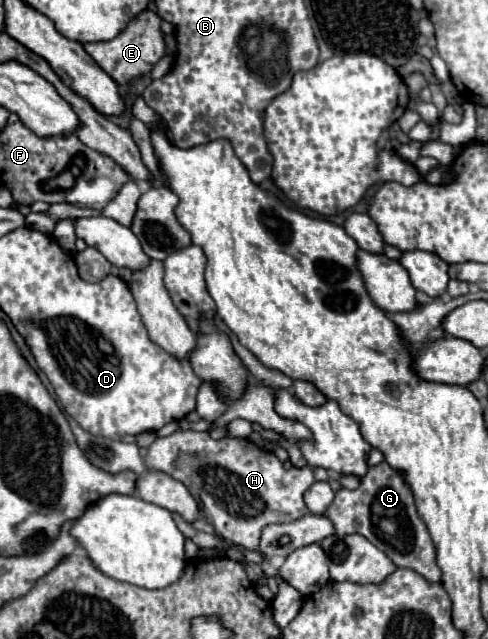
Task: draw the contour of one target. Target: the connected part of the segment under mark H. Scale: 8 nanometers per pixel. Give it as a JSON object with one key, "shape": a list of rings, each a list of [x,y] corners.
{"shape":[[[179,429],[169,437],[161,437],[161,439],[153,441],[153,445],[147,451],[145,465],[147,465],[147,469],[165,471],[173,479],[185,483],[185,487],[191,491],[191,495],[199,503],[201,517],[205,517],[209,523],[213,523],[213,529],[223,539],[227,539],[229,543],[241,545],[249,551],[257,549],[259,535],[265,525],[289,523],[289,521],[299,519],[301,515],[309,513],[309,509],[305,507],[305,501],[303,501],[303,493],[315,481],[311,467],[285,469],[283,463],[271,451],[261,449],[259,445],[255,445],[249,439],[225,437],[225,439],[215,441],[215,439],[211,439],[211,435],[207,431],[199,433],[199,431],[181,431]]]}

